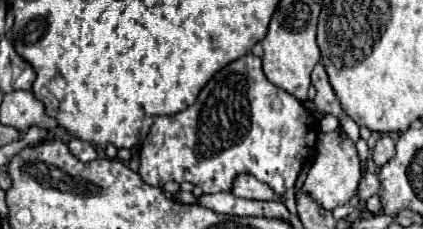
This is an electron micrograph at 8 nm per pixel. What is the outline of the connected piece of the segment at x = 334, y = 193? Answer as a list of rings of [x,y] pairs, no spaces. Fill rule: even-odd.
[[[339,127],[333,133],[321,133],[319,135],[319,147],[317,147],[319,155],[315,165],[309,169],[307,173],[307,181],[303,185],[303,191],[323,209],[333,211],[339,205],[345,205],[355,189],[357,183],[361,179],[361,165],[359,165],[359,157],[357,157],[357,149],[355,143],[345,135],[345,131]]]

